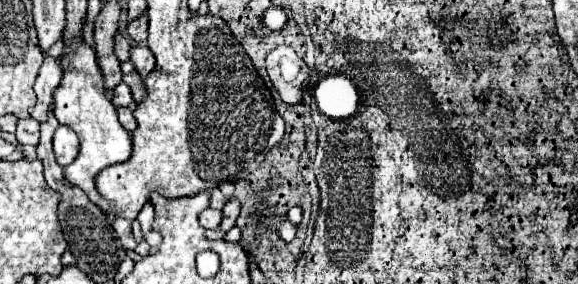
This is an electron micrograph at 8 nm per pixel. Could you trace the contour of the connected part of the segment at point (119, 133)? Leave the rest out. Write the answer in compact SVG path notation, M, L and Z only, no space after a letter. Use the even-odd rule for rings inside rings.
M79 38L79 42L73 44L69 56L61 58L61 68L63 68L63 78L59 88L53 94L53 104L55 104L55 118L59 124L67 124L75 130L79 136L79 154L77 158L65 166L65 180L73 186L79 186L83 192L87 192L89 200L97 204L107 216L111 214L111 206L103 196L97 192L95 186L95 176L115 164L127 162L131 158L131 134L121 126L115 114L115 106L109 100L109 92L103 84L101 70L95 60L95 52Z

